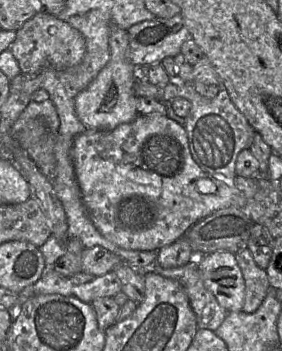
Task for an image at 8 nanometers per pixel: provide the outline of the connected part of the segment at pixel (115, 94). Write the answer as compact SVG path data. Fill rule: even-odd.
M111 24L109 33L110 60L88 87L75 99L77 117L86 129L112 130L120 124L130 123L139 115L134 92L135 67L128 59L127 31Z

